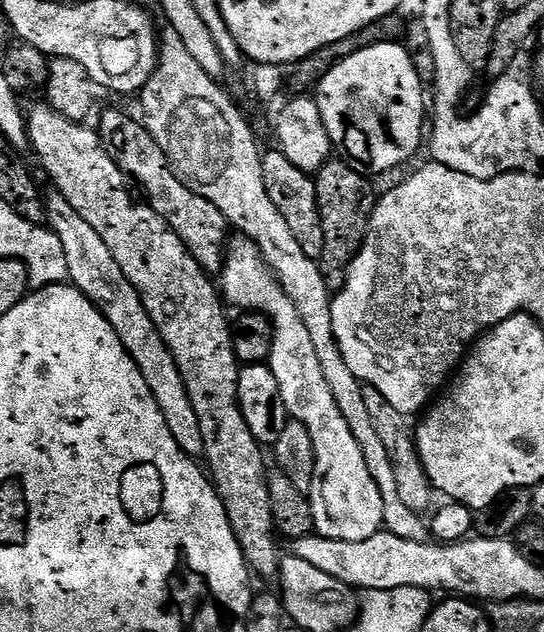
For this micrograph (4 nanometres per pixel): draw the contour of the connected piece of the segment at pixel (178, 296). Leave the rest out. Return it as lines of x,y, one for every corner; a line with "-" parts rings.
41,103
42,104
36,105
34,109
29,109
26,117
26,132
30,136
30,146
33,155
38,155
39,162
42,163
47,174
54,179
54,184
58,187
55,188
57,193
70,203
72,208
76,210
76,214
80,214
80,218
84,218
84,222
88,222
88,226
92,226
92,230
96,230
96,234
100,234
100,238
104,238
104,246
108,246
108,250
112,250
112,258
116,258
116,263
119,264
120,270
124,270
124,278
128,278
128,282
132,282
132,286
140,294
140,298
144,302
144,306
148,310
148,314
152,318
156,330
160,330
160,338
164,338
164,346
168,346
168,350
172,354
172,358
176,362
176,366
184,378
184,386
188,390
188,398
192,398
192,410
196,410
196,418
200,421
200,438
204,438
204,460
208,465
208,475
214,487
218,489
218,496
224,502
224,510
228,514
228,522
236,534
236,542
242,548
242,553
246,559
246,567
250,569
255,577
263,576
264,579
273,581
278,575
280,551
278,552
279,537
276,535
274,515
272,514
272,498
268,498
268,482
270,481
268,467
266,468
266,460
268,464
268,456
267,453
266,456
262,453
265,452
263,445
258,443
258,440
252,434
252,430
248,430
248,422
244,422
244,414
240,410
240,402
238,401
238,373
240,371
240,365
236,358
236,354
234,353
232,320
231,317
226,317
225,310
227,311
227,309
224,307
223,297
220,295
215,281
214,284
210,281
213,279
211,279
208,273
203,270
200,266
200,262
196,262
194,255
187,250
184,246
184,242
171,230
168,226
168,222
164,222
164,218
160,218
160,214
153,212
149,204
145,202
139,202
139,204
137,204
137,202
130,197
130,192
126,189
128,178
119,170
116,166
116,162
106,152
106,147
102,145
102,140
98,136
97,131
95,131
93,127
87,126
85,123
64,118
64,114
60,114
56,109
51,108
49,103

